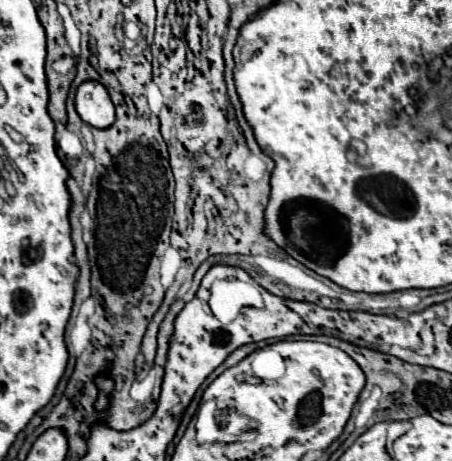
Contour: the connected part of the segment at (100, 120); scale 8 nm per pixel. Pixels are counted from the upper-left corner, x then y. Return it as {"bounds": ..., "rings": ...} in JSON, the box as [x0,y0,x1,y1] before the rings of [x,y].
{"bounds":[76,80,114,128],"rings":[[[86,80],[78,86],[76,112],[94,128],[108,128],[114,122],[114,104],[110,94],[96,80]]]}

